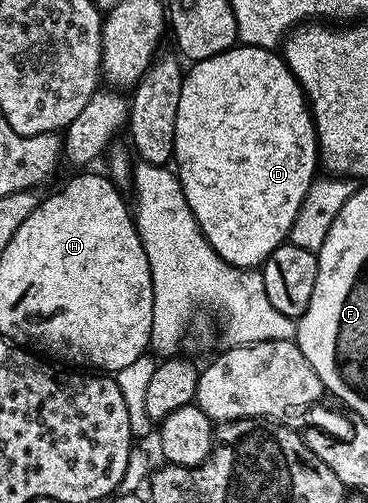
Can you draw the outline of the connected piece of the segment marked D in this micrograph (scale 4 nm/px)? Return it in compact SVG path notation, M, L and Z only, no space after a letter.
M239 43L232 49L213 55L212 58L194 62L190 68L184 72L181 100L177 102L177 131L175 132L175 156L173 158L179 182L185 191L185 199L189 203L189 211L193 211L205 239L213 247L213 251L217 251L217 255L225 259L225 263L242 269L262 266L268 255L290 238L293 219L297 219L297 211L301 211L301 203L312 181L317 177L315 165L317 169L319 140L315 137L315 121L311 118L307 96L303 94L303 89L299 86L299 81L293 75L293 71L275 49L262 49Z

